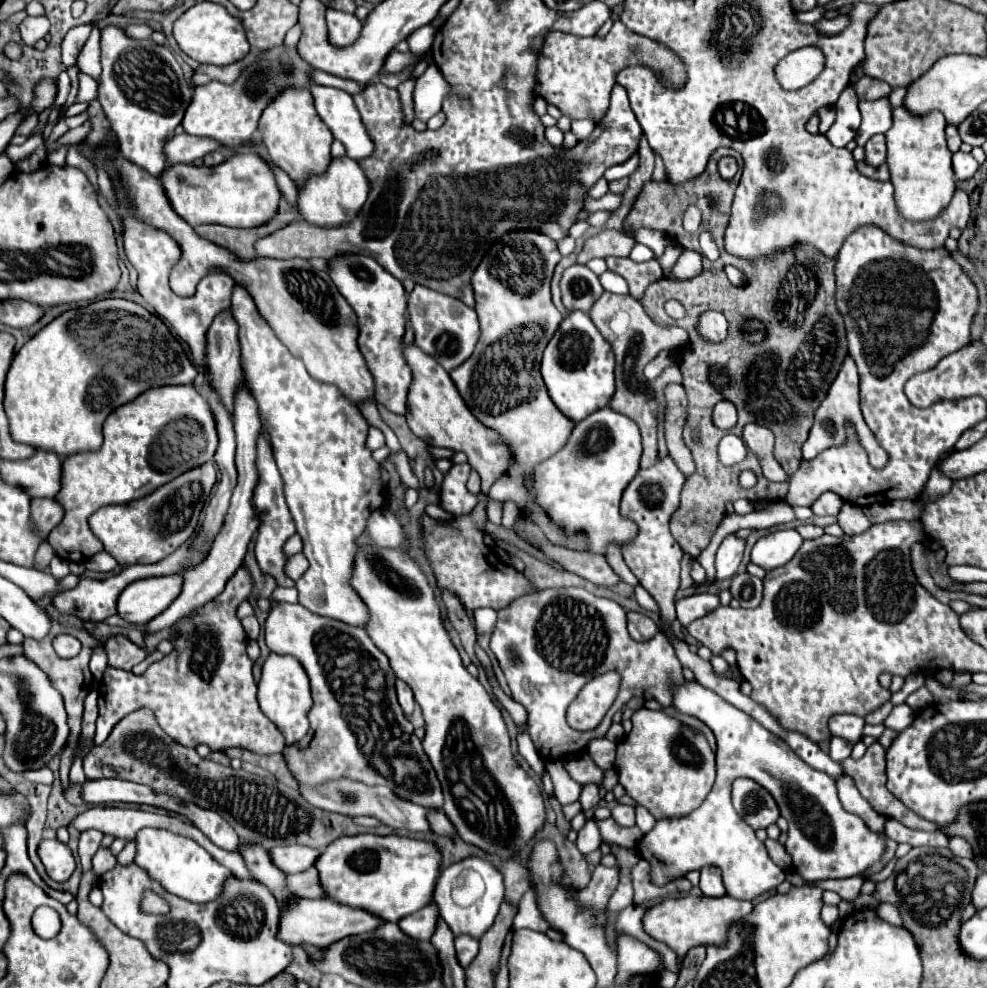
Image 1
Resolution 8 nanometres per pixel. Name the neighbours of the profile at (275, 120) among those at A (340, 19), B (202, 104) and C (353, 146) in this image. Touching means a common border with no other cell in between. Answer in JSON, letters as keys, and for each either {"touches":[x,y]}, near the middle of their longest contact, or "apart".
{"A":"apart","B":{"touches":[272,101]},"C":{"touches":[319,115]}}

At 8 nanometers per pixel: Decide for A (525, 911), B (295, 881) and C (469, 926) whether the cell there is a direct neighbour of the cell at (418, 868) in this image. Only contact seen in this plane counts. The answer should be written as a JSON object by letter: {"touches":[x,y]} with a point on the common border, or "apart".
{"A":"apart","B":{"touches":[319,881]},"C":{"touches":[436,883]}}

